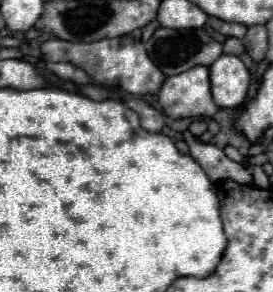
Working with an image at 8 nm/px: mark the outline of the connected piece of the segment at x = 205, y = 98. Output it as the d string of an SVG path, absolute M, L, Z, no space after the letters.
M195 66L163 82L159 106L169 118L213 118L219 106L211 98L209 68Z

